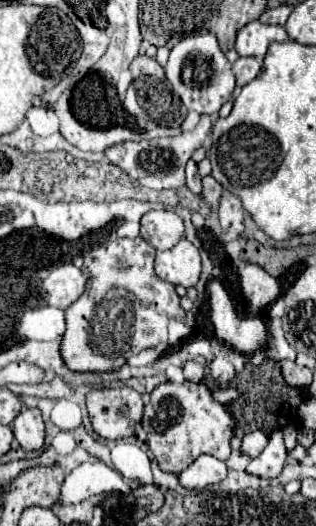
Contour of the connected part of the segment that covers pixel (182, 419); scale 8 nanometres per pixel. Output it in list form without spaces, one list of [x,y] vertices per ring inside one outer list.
[[[166,381],[160,383],[144,403],[142,427],[148,435],[148,447],[154,453],[158,467],[166,473],[180,475],[186,471],[198,455],[212,455],[220,461],[230,457],[230,441],[234,437],[236,421],[232,413],[212,397],[212,391],[204,383],[184,381],[180,385]]]

